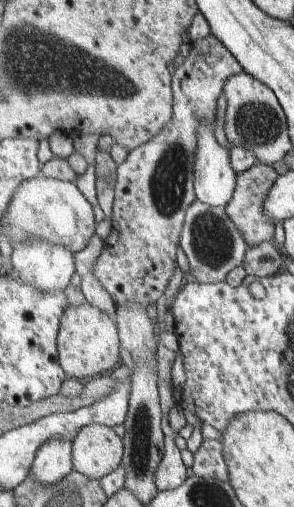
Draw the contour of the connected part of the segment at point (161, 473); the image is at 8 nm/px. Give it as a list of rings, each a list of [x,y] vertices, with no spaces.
[[[164,388],[160,394],[161,407],[164,410],[163,428],[166,432],[165,453],[155,474],[156,484],[160,491],[178,488],[188,478],[188,466],[182,460],[180,448],[174,444],[172,437],[177,433],[171,428],[167,419],[167,410],[171,407],[170,394]]]

